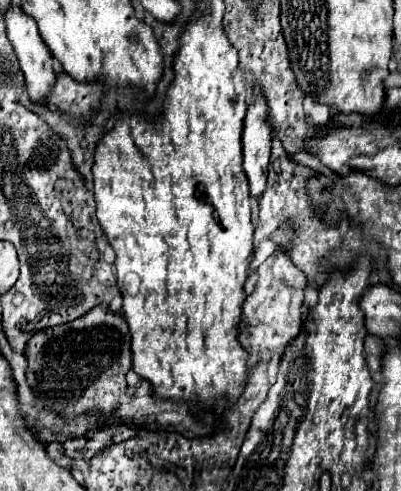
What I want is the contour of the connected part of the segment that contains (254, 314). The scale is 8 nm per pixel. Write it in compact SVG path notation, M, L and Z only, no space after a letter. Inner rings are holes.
M277 248L273 256L269 256L257 270L259 282L255 292L247 296L243 304L243 320L239 326L239 342L249 354L257 354L259 360L269 362L269 358L281 356L289 342L301 332L301 304L303 304L303 290L307 284L307 276L291 264L291 258L283 248Z

